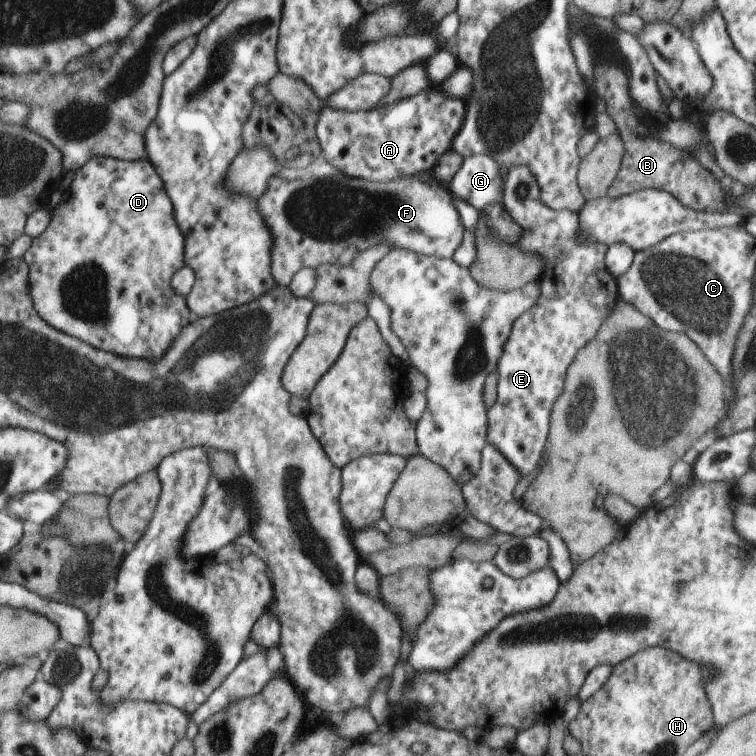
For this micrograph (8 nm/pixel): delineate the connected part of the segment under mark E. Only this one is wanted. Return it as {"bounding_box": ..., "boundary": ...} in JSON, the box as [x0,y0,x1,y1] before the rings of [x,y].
{"bounding_box":[488,164,618,476],"boundary":[[[524,164],[510,167],[503,182],[503,209],[512,222],[514,235],[518,236],[516,250],[525,253],[538,253],[545,258],[545,270],[538,280],[541,294],[536,305],[524,313],[511,330],[510,340],[503,350],[503,357],[496,366],[498,373],[498,400],[488,410],[488,443],[499,448],[502,454],[523,476],[532,470],[546,446],[548,420],[554,412],[552,404],[562,393],[564,376],[570,369],[575,355],[588,341],[596,336],[605,318],[610,314],[618,297],[618,280],[607,270],[606,255],[608,246],[581,239],[579,212],[556,212],[544,206],[539,198],[539,184],[535,174]]]}

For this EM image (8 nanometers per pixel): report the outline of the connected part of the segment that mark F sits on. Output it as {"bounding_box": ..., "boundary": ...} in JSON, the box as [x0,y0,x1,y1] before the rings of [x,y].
{"bounding_box":[259,174,465,287],"boundary":[[[344,174],[322,180],[286,180],[282,176],[274,176],[267,192],[259,198],[259,207],[275,236],[272,270],[277,284],[283,287],[289,287],[295,275],[304,267],[318,269],[328,264],[338,267],[356,264],[358,253],[377,244],[393,244],[393,249],[453,259],[463,245],[465,236],[462,216],[455,206],[455,197],[447,186],[440,182],[420,182],[417,177],[375,182],[358,180],[357,177],[348,178]]]}

